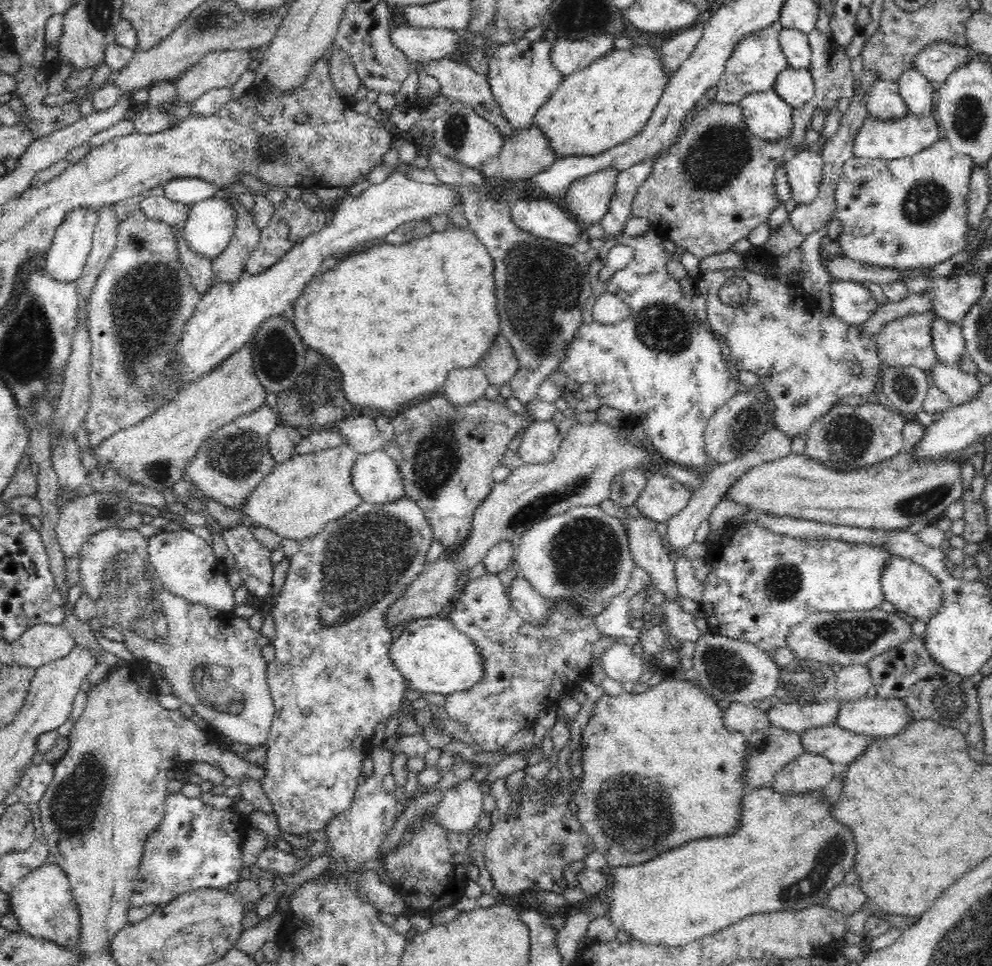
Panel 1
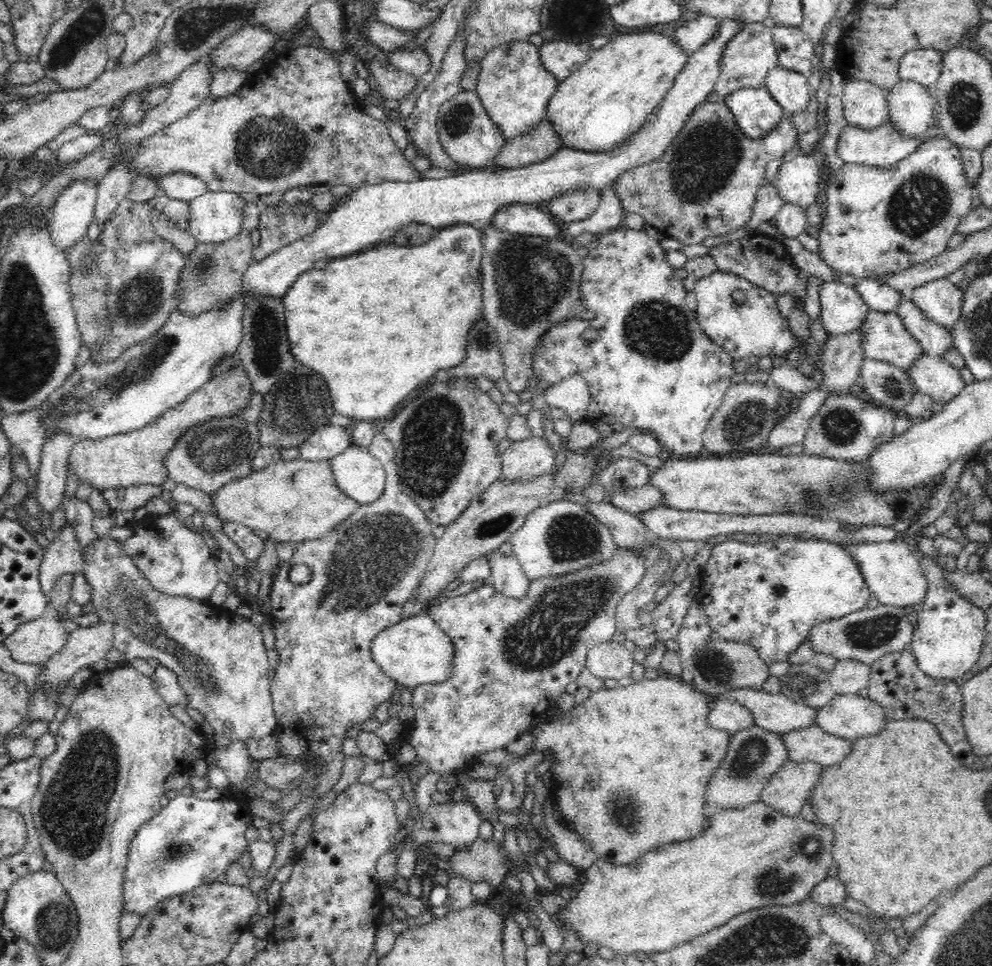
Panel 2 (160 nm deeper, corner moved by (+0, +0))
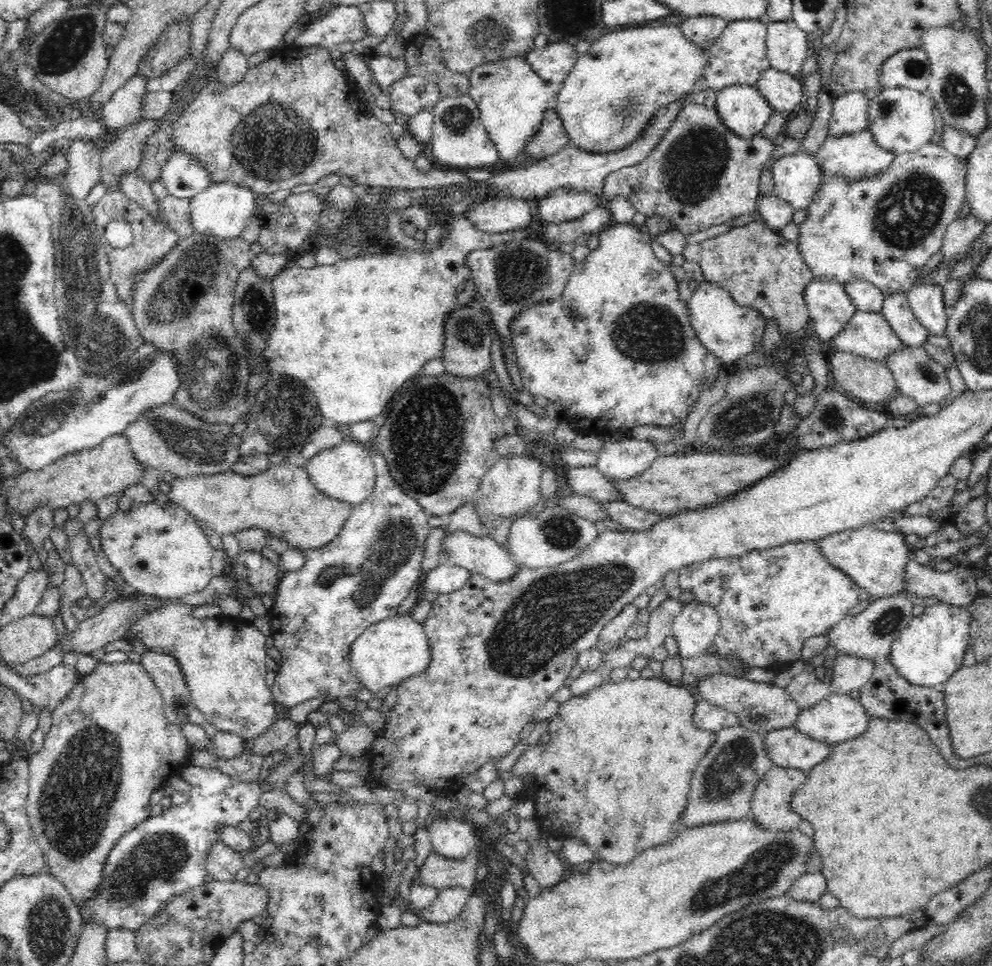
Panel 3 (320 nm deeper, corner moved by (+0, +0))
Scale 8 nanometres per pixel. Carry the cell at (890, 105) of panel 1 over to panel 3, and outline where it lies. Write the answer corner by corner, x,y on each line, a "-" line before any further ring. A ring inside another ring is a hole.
848,92
833,102
828,136
848,135
867,130
869,98
862,93

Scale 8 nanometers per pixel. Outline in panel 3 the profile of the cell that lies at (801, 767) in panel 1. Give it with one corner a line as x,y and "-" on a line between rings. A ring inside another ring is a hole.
778,766
768,770
767,774
763,774
764,778
754,790
752,810
749,812
751,819
757,822
758,827
783,832
789,832
798,827
800,816
796,816
796,811
792,811
792,794
807,782
808,775
808,771

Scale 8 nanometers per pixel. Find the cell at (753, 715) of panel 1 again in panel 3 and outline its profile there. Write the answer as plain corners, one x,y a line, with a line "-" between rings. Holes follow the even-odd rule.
697,698
694,709
693,721
700,730
718,732
722,729
730,728
739,724
737,714
731,710
710,704
707,700

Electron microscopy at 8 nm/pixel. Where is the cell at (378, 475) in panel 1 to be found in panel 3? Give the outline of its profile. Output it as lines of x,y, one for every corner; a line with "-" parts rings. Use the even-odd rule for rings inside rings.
348,439
336,446
318,451
303,467
307,470
313,485
322,494
357,505
370,497
375,487
376,471
372,451

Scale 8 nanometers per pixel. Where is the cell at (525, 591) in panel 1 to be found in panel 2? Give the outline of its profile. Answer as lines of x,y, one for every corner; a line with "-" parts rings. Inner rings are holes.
493,550
487,554
490,565
490,579
493,580
493,587
506,596
519,599
529,589
531,580
526,577
522,566
512,554
502,554

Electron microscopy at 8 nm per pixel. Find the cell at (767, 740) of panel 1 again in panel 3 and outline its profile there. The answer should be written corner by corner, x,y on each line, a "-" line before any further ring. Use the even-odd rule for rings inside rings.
740,724
715,732
716,738
710,745
702,762
692,772
690,794
684,814
679,818
682,829
693,826
704,826
710,822
728,822
728,820
742,820
750,816
751,802
754,790
774,767
767,750
764,748
763,733
750,730

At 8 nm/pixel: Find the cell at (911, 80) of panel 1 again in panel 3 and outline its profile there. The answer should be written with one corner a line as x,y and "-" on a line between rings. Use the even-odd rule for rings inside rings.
886,88
874,98
869,99
867,130
872,133
882,150
902,154
916,152
931,142
934,136
935,101
927,95
910,88

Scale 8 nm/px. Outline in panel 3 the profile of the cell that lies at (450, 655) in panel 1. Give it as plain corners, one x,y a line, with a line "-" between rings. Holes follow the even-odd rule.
410,614
371,624
350,645
347,662
351,671
370,692
376,693
385,686
396,686
404,679
423,673
431,661
429,645
424,626
412,619

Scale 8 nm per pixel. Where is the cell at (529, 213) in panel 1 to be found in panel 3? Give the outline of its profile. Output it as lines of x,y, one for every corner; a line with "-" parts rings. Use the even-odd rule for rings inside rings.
483,199
475,204
464,217
478,230
487,233
511,232
531,225
533,214
524,199

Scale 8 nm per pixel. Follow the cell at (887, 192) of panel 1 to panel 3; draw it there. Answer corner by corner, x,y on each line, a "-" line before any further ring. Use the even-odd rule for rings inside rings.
928,142
928,144
925,144
916,152
896,155
891,165
886,170
876,174
876,176
860,179
836,178
832,176
824,179
819,186
814,202
806,209
807,217
799,225
799,236
796,242
804,262
817,280
836,281
842,285
854,281
866,281
884,292
884,295
900,292
907,293
915,286
914,282
921,275
921,270
928,264
928,260
941,249
948,225
958,218
958,210
962,208
962,204
965,202
966,173
965,161
958,155
952,154
940,143

